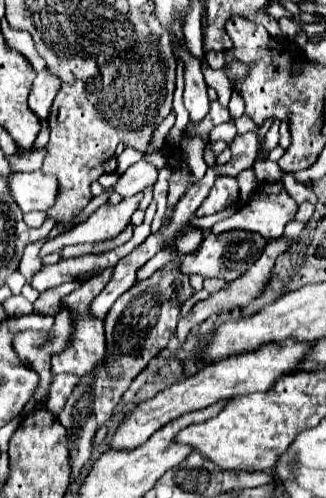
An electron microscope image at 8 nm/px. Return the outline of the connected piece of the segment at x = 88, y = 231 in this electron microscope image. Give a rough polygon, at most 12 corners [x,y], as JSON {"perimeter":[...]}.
{"perimeter":[[143,191],[118,206],[100,206],[68,234],[48,240],[40,256],[68,244],[118,236],[138,210]]}

